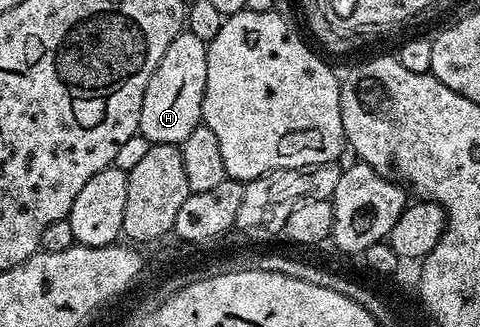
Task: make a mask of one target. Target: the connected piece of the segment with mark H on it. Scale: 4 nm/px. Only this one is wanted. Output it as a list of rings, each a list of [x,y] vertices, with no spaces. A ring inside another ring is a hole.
[[[189,30],[179,32],[172,42],[168,42],[168,50],[164,50],[164,58],[160,58],[156,70],[152,70],[152,78],[148,78],[148,90],[144,90],[137,135],[151,144],[180,146],[184,138],[188,138],[188,134],[192,134],[192,130],[202,123],[204,86],[208,78],[207,47]]]

